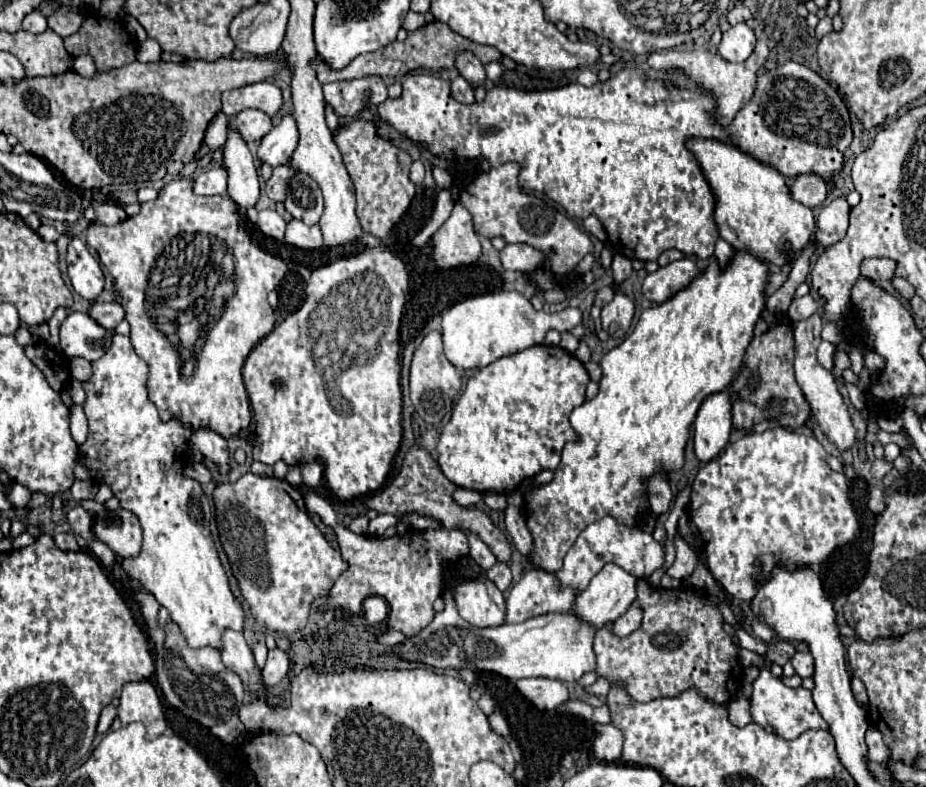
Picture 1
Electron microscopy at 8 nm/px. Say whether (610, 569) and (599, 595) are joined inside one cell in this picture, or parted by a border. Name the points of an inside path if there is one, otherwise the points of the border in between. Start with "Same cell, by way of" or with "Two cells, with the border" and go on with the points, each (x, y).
Same cell, by way of (615, 578)

